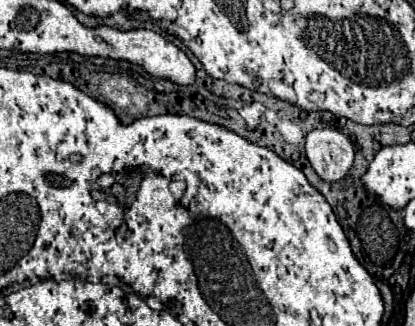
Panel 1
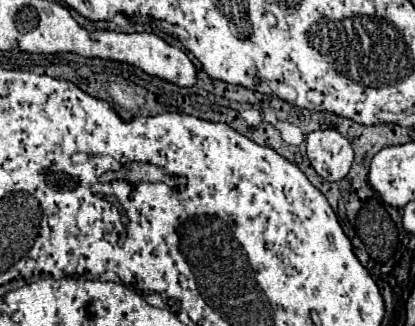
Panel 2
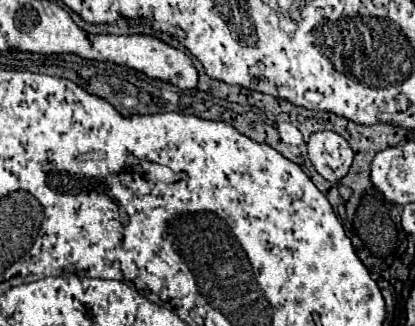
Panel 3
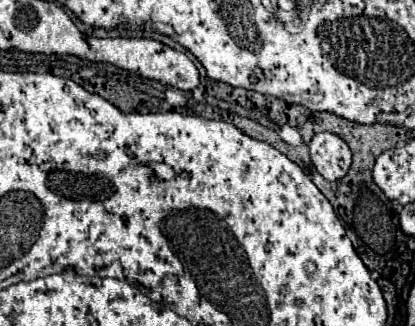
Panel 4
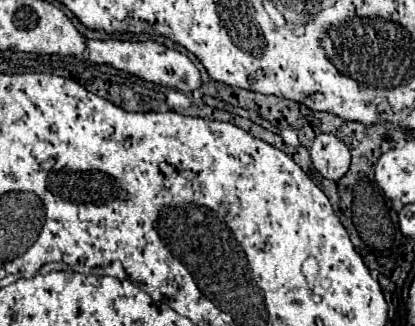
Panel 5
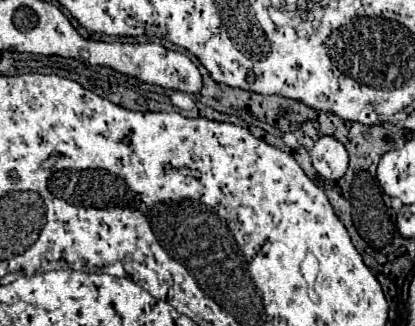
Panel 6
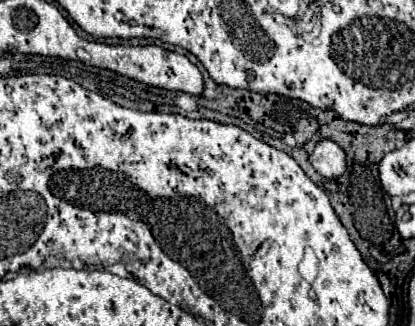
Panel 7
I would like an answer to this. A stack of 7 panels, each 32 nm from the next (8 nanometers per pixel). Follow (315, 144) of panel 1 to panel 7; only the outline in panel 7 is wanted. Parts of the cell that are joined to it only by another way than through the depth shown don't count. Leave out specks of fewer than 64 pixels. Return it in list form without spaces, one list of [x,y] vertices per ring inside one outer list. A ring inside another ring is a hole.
[[[320,140],[310,154],[310,162],[328,180],[336,180],[346,172],[346,152],[332,140]]]

